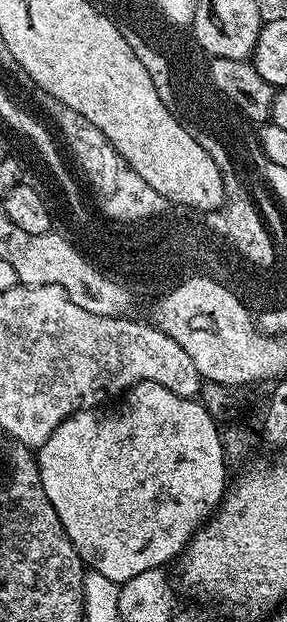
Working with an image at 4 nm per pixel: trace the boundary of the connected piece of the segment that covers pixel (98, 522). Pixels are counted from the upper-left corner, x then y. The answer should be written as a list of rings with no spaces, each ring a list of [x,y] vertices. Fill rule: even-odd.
[[[146,381],[128,388],[122,398],[111,405],[86,407],[82,411],[76,411],[70,417],[66,417],[62,425],[54,429],[54,433],[50,433],[50,437],[38,448],[36,455],[36,464],[40,466],[42,477],[42,489],[46,489],[46,497],[50,497],[50,505],[54,505],[54,513],[58,513],[58,521],[62,521],[74,549],[91,570],[102,573],[102,577],[110,577],[110,581],[119,585],[130,581],[130,577],[138,577],[138,573],[146,573],[146,569],[171,564],[188,546],[193,533],[204,526],[208,522],[209,515],[220,506],[220,501],[226,494],[226,484],[230,479],[227,467],[229,464],[224,454],[224,440],[221,430],[216,429],[215,422],[217,423],[217,420],[203,402],[195,398],[187,399],[178,393],[170,393],[166,385]]]

